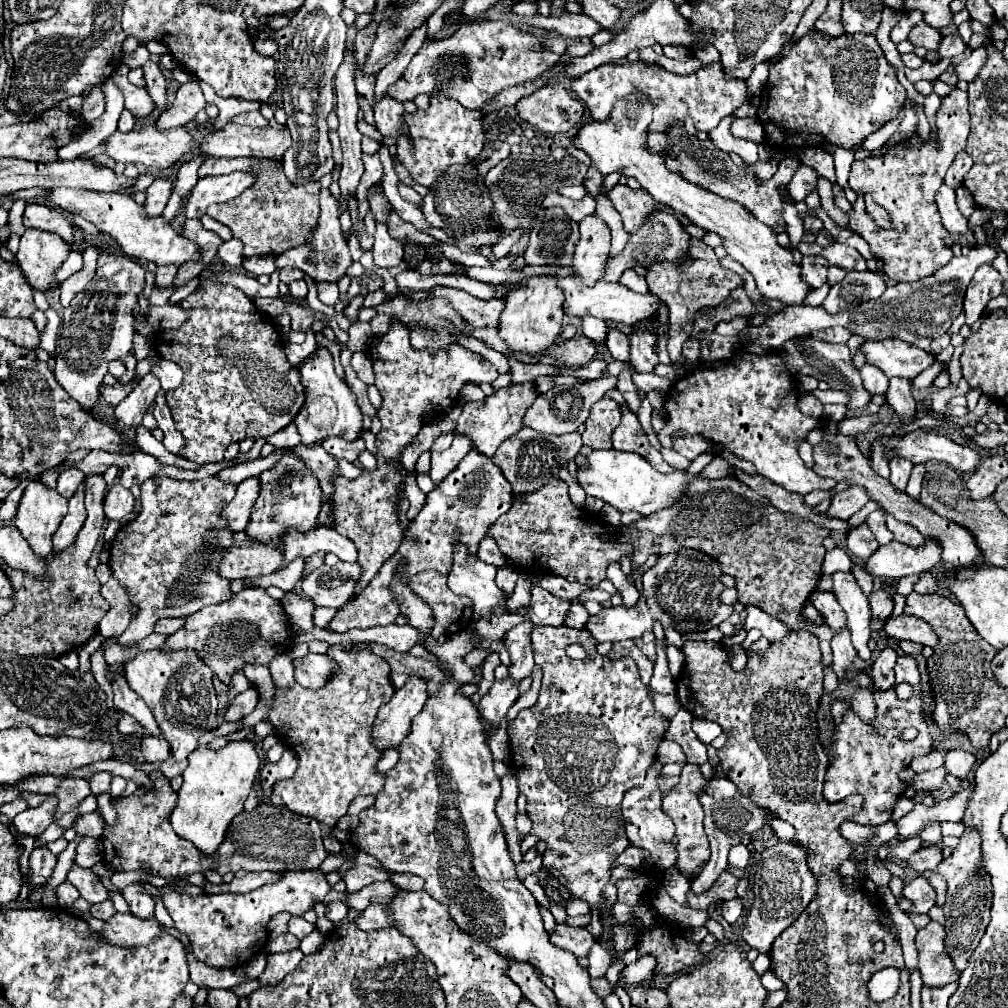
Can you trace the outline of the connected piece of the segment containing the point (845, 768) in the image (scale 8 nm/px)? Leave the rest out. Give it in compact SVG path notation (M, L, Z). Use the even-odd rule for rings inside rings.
M901 654L895 664L895 676L897 684L907 682L913 686L913 696L909 700L899 700L895 690L887 692L875 692L875 704L877 704L877 718L875 724L865 724L855 712L845 712L843 720L839 724L833 724L833 758L827 776L825 776L825 788L823 794L829 802L843 802L851 794L863 796L863 812L857 814L853 820L867 826L879 826L891 820L893 804L903 794L903 782L899 780L899 772L909 766L913 756L929 754L935 748L929 720L921 712L923 700L921 700L921 686L919 686L919 668L913 656ZM903 728L917 728L919 736L913 742L901 742L899 734Z

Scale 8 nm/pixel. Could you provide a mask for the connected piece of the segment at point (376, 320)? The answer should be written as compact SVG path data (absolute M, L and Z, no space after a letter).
M377 313L369 322L373 335L381 337L385 335L390 328L391 318L386 314Z

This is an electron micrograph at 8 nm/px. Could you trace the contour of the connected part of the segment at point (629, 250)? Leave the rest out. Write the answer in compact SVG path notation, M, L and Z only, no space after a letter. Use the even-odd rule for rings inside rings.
M669 208L653 210L639 230L629 232L629 240L627 240L623 252L607 260L603 280L605 282L617 282L627 268L649 266L649 264L653 264L657 260L677 260L677 256L681 256L685 246L689 246L689 240L691 240L691 236L681 228L681 222L677 220L677 216Z

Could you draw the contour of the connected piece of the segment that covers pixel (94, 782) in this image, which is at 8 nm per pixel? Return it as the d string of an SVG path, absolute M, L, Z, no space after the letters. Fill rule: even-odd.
M97 772L89 778L89 786L91 786L91 794L93 796L99 796L103 792L109 790L109 782L111 782L111 774L109 772Z

